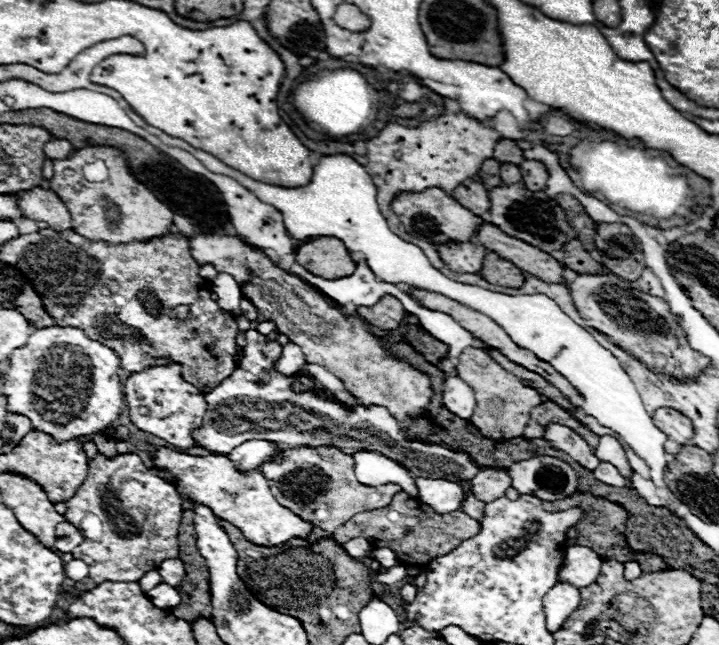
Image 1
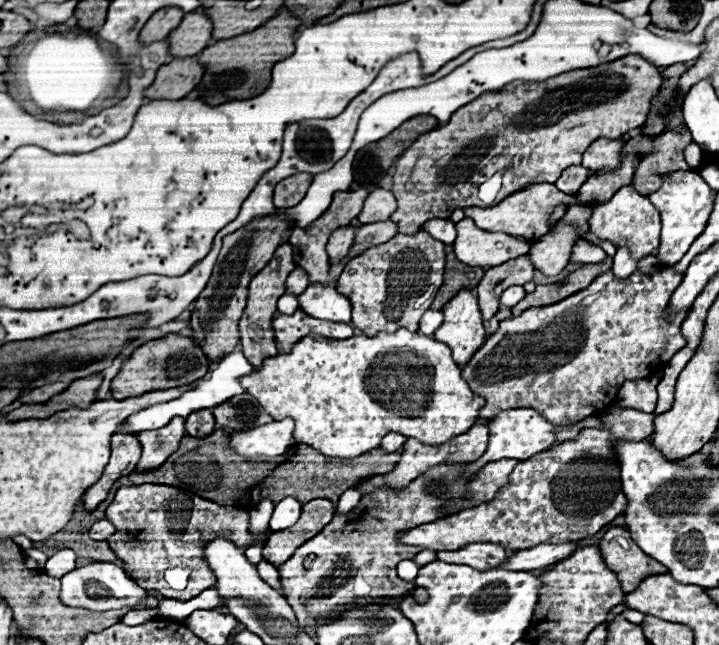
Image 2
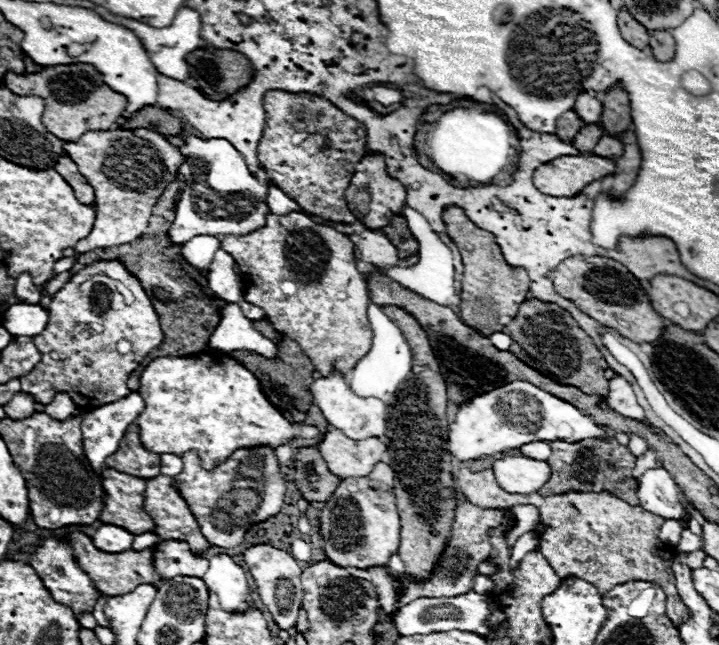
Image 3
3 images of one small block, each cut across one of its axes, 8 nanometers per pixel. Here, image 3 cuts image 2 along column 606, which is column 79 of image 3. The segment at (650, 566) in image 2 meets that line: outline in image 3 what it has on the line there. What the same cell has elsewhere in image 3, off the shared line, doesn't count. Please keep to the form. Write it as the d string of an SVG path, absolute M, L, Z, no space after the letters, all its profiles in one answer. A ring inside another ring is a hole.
M70 532L66 538L62 538L70 548L72 548L72 554L74 554L74 560L78 562L78 566L84 568L84 572L92 578L96 590L104 596L118 596L118 594L126 594L126 592L132 592L136 586L140 584L158 584L160 578L156 576L154 572L154 566L152 566L152 550L126 550L126 552L120 552L120 554L108 554L108 552L102 552L94 546L92 538L86 536L84 532Z

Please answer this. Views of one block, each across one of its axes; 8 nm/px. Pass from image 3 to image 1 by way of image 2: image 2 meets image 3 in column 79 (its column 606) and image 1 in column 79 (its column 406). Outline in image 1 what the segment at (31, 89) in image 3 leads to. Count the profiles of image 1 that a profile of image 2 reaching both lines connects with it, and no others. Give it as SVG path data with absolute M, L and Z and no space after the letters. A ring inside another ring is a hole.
M86 146L82 150L74 150L68 158L64 160L54 160L54 176L48 180L50 188L56 190L56 194L60 194L60 200L68 206L70 216L72 216L72 230L78 232L80 236L88 238L88 240L104 240L108 244L128 244L132 240L148 240L154 236L168 236L168 228L172 224L172 216L174 212L160 202L132 172L130 166L124 158L122 150L114 150L112 146ZM98 158L104 158L110 170L110 176L102 182L88 182L82 176L82 166L88 162L94 162Z

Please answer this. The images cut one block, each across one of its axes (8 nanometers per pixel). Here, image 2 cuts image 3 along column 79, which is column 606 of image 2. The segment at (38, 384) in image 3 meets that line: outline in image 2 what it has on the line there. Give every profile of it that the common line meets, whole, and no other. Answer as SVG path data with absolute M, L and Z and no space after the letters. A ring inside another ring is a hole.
M666 266L654 274L634 272L628 278L614 278L608 270L588 288L558 304L530 308L524 310L522 316L502 320L498 330L486 338L482 348L462 366L462 378L468 382L470 390L484 398L478 418L490 420L504 410L532 408L550 424L562 424L604 412L616 398L616 390L626 380L648 378L652 368L664 366L682 346L686 346L686 340L680 334L680 324L686 314L678 314L670 320L664 318L664 308L680 282L682 274L666 270Z

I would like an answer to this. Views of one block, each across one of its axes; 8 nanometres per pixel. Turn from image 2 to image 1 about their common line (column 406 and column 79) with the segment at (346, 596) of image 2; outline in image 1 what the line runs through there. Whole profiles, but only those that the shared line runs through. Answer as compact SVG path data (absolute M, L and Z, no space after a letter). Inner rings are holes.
M126 452L106 458L96 454L88 466L88 478L80 484L76 494L66 502L66 520L80 528L86 512L96 514L104 524L104 536L100 542L84 540L72 554L74 558L90 566L90 574L74 582L72 592L84 592L96 588L100 582L138 582L146 572L156 570L162 560L178 558L178 528L182 522L184 500L178 498L172 484L164 482L150 468L146 468L140 456Z

